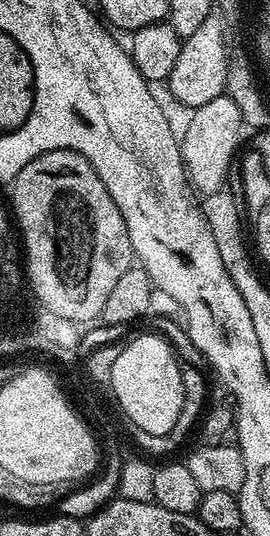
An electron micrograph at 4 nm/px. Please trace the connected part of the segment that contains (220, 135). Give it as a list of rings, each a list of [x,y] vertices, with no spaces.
[[[223,95],[193,109],[189,116],[191,118],[180,138],[180,153],[184,156],[184,169],[188,172],[191,187],[197,193],[202,192],[200,194],[221,191],[225,187],[224,179],[228,176],[240,132],[244,130],[240,110],[229,97]]]

